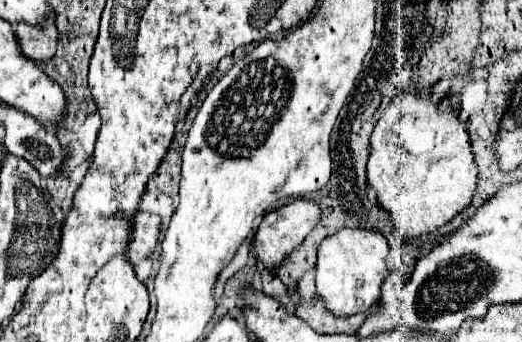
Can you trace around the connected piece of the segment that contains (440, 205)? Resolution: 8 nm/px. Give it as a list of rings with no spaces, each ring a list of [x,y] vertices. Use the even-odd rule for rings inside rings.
[[[431,89],[397,95],[375,125],[371,135],[371,155],[367,161],[367,183],[375,191],[377,203],[389,213],[399,239],[419,239],[461,213],[477,189],[477,165],[471,155],[471,139],[465,123],[453,109],[441,109],[431,99]]]

